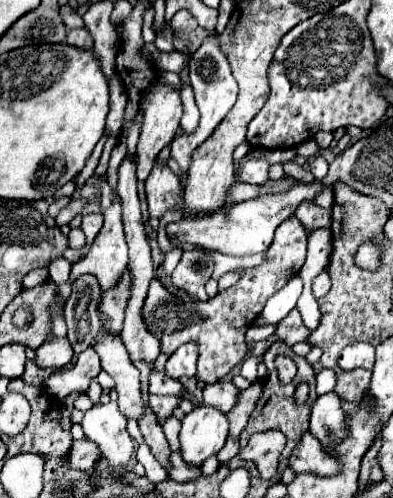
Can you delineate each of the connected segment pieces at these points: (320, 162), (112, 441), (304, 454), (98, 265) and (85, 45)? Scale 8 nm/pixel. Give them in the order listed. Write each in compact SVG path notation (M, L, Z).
M323 157L316 158L312 163L309 163L309 166L317 180L324 178L329 168L328 162Z
M106 402L106 404L94 404L82 418L82 428L86 438L98 442L102 456L108 460L108 466L112 470L122 470L128 466L130 458L132 458L132 440L126 432L126 416L118 410L116 402Z
M304 432L298 446L290 452L288 466L294 472L314 470L316 474L334 474L334 470L338 470L338 466L334 466L334 458L326 458L326 454L322 454L322 444L310 432Z
M118 194L114 196L112 206L102 210L102 214L104 214L104 226L96 236L88 256L72 264L70 280L88 272L98 278L102 290L108 290L110 286L114 286L114 282L118 282L128 264L126 262L128 246L122 230L122 206Z
M76 28L68 32L66 44L74 46L74 48L82 48L82 50L90 50L92 48L92 36L86 28Z

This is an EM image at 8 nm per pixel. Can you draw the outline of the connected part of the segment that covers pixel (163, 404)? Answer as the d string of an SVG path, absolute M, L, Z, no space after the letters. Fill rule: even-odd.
M150 396L150 408L154 410L154 414L158 416L158 420L166 420L172 416L172 410L180 406L180 398L174 396Z

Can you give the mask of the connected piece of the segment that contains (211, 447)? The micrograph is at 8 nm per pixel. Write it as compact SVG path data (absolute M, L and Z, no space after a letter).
M198 406L182 420L180 454L188 466L202 466L226 442L228 418L212 406Z

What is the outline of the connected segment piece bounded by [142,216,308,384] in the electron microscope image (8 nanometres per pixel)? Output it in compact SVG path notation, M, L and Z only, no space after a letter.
M288 218L276 230L274 242L270 244L266 256L268 260L252 270L246 270L244 276L228 290L210 298L208 302L198 302L192 298L178 298L174 292L168 292L162 282L154 276L150 282L148 296L142 306L142 318L150 334L160 340L160 350L170 356L178 346L186 342L196 342L200 350L198 358L197 380L206 384L214 384L222 380L238 362L242 362L248 354L246 348L246 330L252 326L254 318L262 312L266 300L276 294L286 284L286 270L296 264L302 264L306 258L306 232L298 218Z

